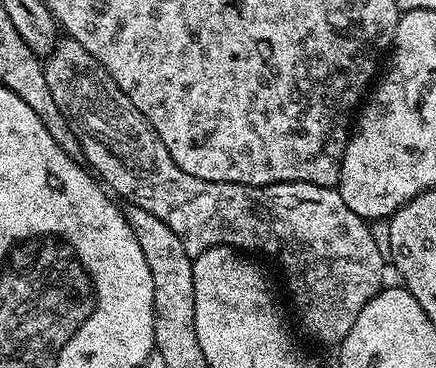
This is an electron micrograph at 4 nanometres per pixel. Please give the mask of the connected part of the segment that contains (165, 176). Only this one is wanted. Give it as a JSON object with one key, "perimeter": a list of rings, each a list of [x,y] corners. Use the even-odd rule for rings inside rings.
{"perimeter":[[[69,36],[57,40],[54,51],[43,58],[42,64],[50,95],[54,95],[58,111],[62,111],[66,123],[78,139],[87,168],[117,198],[125,197],[123,200],[127,204],[142,207],[142,211],[150,211],[150,215],[162,219],[162,223],[166,223],[166,227],[170,227],[170,231],[182,239],[182,247],[186,247],[193,259],[202,255],[202,251],[219,245],[230,245],[237,251],[251,251],[253,254],[269,253],[276,257],[284,272],[292,305],[305,331],[324,345],[339,346],[350,327],[354,327],[358,311],[362,311],[362,307],[366,307],[366,303],[370,303],[370,299],[380,292],[380,276],[386,265],[386,259],[378,253],[378,246],[374,243],[369,222],[363,221],[354,215],[354,211],[350,211],[350,207],[346,207],[339,188],[322,187],[305,181],[243,185],[186,175],[186,171],[182,171],[182,167],[170,159],[170,151],[166,151],[162,139],[158,139],[154,127],[144,118],[142,111],[138,111],[138,107],[126,99],[118,83],[110,79],[106,67],[102,67],[102,63],[98,63],[98,59],[94,59],[94,55],[82,47],[82,43]]]}

